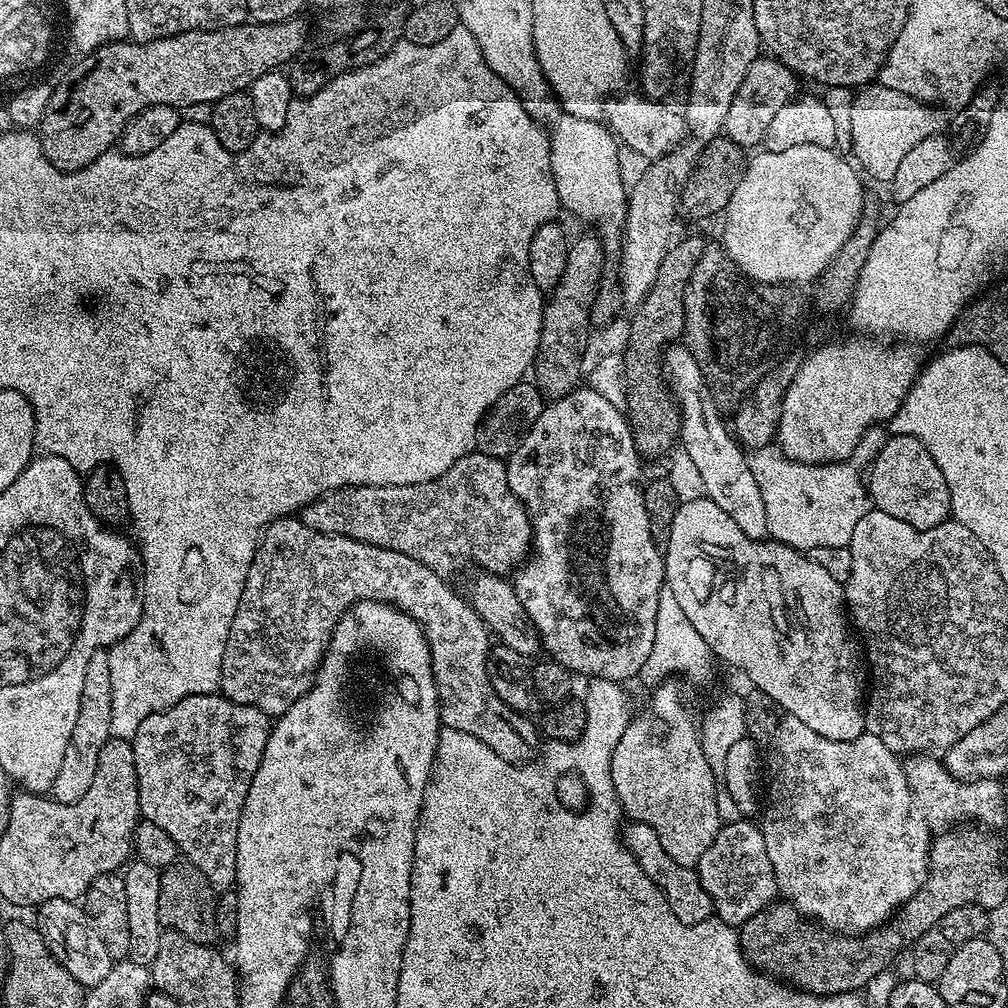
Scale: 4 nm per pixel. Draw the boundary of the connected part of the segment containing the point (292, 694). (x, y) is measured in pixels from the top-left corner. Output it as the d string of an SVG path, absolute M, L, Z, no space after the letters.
M299 518L275 520L273 524L263 529L260 543L256 546L256 553L252 559L252 565L242 590L240 605L234 614L234 622L230 626L226 650L222 654L219 691L227 696L229 700L262 710L270 718L283 716L285 712L290 710L290 706L294 706L294 702L298 702L298 698L305 696L308 693L308 689L312 687L314 677L323 661L324 653L328 650L328 641L332 639L332 630L340 621L341 616L352 605L359 604L361 600L378 600L385 604L396 605L401 612L408 613L408 615L420 622L420 627L423 628L425 636L428 637L428 645L432 651L432 673L436 676L437 685L445 697L452 696L452 704L456 707L456 713L453 714L451 720L454 727L460 732L474 734L474 738L486 742L486 746L490 746L490 750L494 750L494 754L498 754L503 760L508 761L509 764L522 764L531 761L537 755L535 748L536 728L528 721L531 719L527 715L516 712L510 706L506 706L506 702L502 702L502 698L498 698L488 673L488 654L490 651L490 633L488 628L484 624L484 619L477 614L471 603L465 597L463 600L448 583L449 581L445 577L439 576L434 570L430 570L430 566L426 566L406 554L398 554L398 550L386 550L382 546L367 544L365 540L355 540L349 536L337 536L334 532L319 532L310 526L306 526Z

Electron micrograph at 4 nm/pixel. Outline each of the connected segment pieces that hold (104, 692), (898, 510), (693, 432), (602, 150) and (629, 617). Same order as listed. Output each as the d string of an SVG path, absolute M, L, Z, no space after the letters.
M101 650L92 655L90 662L86 662L86 678L82 681L82 702L78 706L78 722L74 722L74 734L70 734L66 755L62 758L62 766L58 766L58 774L55 775L50 789L51 799L55 803L73 804L86 794L86 790L90 790L90 782L94 782L94 770L98 770L98 754L102 754L102 746L112 736L111 713L110 662L108 652Z
M889 435L870 468L872 473L867 473L866 487L871 503L878 510L894 514L894 518L902 518L902 522L910 522L915 528L933 528L949 519L952 502L946 478L918 438Z
M673 342L664 349L662 371L668 382L668 389L676 398L680 408L680 438L682 452L690 456L690 461L702 474L702 484L707 499L714 501L718 510L726 510L738 526L750 538L759 540L768 536L766 506L762 502L762 490L754 482L752 465L745 449L724 425L725 417L716 409L712 397L706 394L704 375L697 364L692 349L680 342Z
M565 111L559 115L552 120L548 145L561 209L565 213L573 212L588 224L596 224L595 231L605 241L619 241L624 221L628 219L629 198L626 184L624 188L624 172L620 169L621 145L607 123L586 120Z
M577 386L565 396L555 397L551 402L545 403L538 422L534 422L534 426L526 434L523 442L511 456L507 457L506 463L510 490L528 509L534 533L532 564L525 563L515 573L517 576L516 580L514 579L520 605L524 607L524 616L536 625L543 647L547 651L548 648L552 651L549 652L551 659L564 664L569 672L573 674L581 672L586 676L585 678L600 677L625 682L624 680L638 675L640 671L649 667L648 656L654 650L655 618L658 616L660 592L666 587L666 581L661 549L657 548L656 543L650 538L650 522L646 522L644 489L640 480L642 457L636 450L636 443L632 437L632 425L628 423L627 415L621 409L619 412L618 409L620 408L616 402L608 400L598 390L589 386Z

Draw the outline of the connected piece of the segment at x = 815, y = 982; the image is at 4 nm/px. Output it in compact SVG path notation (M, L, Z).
M753 921L745 923L739 933L740 945L750 964L761 966L767 973L785 978L801 991L817 996L832 996L846 992L855 993L867 987L862 983L862 974L858 972L858 958L842 958L838 954L838 944L835 941L837 933L813 928L809 923L804 928L780 928L778 932L774 932L761 925L757 927Z

